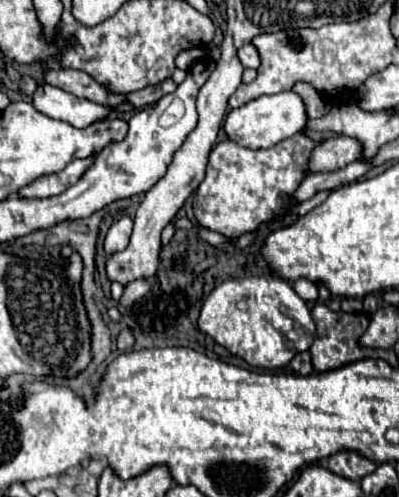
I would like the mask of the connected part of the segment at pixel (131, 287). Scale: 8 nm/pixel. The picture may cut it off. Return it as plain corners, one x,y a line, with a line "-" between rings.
133,280
129,284
125,284
123,296
119,300
119,304
125,307
131,307
133,302
137,302
141,296
145,296
149,290
149,280

